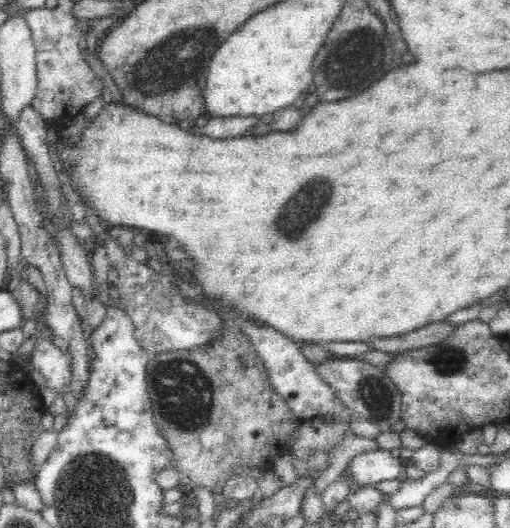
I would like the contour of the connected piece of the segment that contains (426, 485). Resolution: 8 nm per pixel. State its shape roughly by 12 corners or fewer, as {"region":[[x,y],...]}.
{"region":[[451,449],[441,451],[443,466],[419,480],[406,479],[388,498],[391,506],[422,506],[426,496],[458,465]]}

